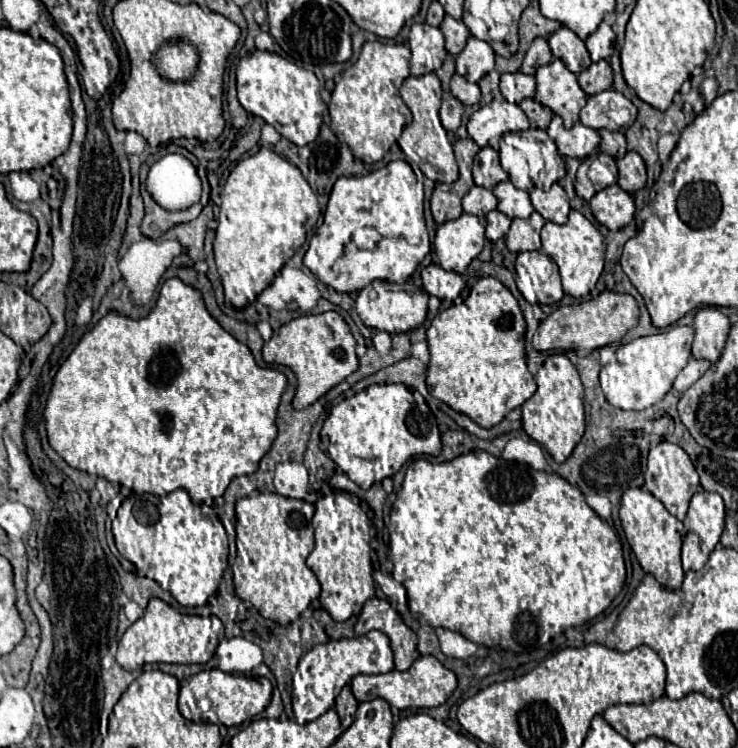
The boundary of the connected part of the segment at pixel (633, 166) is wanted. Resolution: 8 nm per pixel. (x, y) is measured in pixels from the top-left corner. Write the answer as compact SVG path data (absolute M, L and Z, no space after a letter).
M629 151L625 157L617 159L617 169L619 169L619 185L621 189L625 189L627 193L635 193L639 191L645 181L647 181L647 173L645 173L645 163L641 159L639 153Z

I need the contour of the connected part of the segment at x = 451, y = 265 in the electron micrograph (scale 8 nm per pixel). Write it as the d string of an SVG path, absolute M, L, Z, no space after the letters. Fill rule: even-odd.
M463 213L459 219L439 225L435 235L435 253L441 267L463 273L469 263L483 251L485 225L475 217Z

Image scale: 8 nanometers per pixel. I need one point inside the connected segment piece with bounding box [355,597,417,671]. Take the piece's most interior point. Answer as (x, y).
(377, 614)

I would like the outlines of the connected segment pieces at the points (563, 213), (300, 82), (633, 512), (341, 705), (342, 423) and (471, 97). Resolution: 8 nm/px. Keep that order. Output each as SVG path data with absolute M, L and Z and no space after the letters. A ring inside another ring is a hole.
M553 183L549 191L535 187L531 191L531 203L533 203L535 211L545 217L545 221L553 221L553 223L565 223L567 221L569 197L559 183Z
M253 51L249 57L243 57L241 63L237 65L239 103L249 113L273 125L285 139L289 139L299 147L311 143L319 135L319 127L323 123L323 112L327 109L319 93L321 88L322 85L313 71L277 53Z
M645 487L627 489L621 499L619 517L625 529L625 537L641 563L645 573L651 573L661 585L669 589L679 589L683 583L683 569L681 569L681 531L683 523L673 517L665 505L655 499Z
M345 685L343 691L341 691L341 693L337 695L337 699L335 699L335 711L337 711L339 717L341 717L341 727L343 727L343 729L351 727L351 723L353 723L353 719L355 719L357 705L359 705L359 703L357 703L357 699L353 697L351 687Z
M401 383L371 385L331 409L321 429L321 447L347 473L347 477L353 483L357 483L361 489L369 489L373 483L381 483L385 477L393 477L405 465L405 461L419 455L441 453L441 431L431 425L433 421L413 419L413 413L415 413L415 399L411 389L407 389Z
M453 75L451 77L451 93L463 103L463 105L473 105L479 103L481 99L481 91L477 83L469 83L465 77L461 75Z

